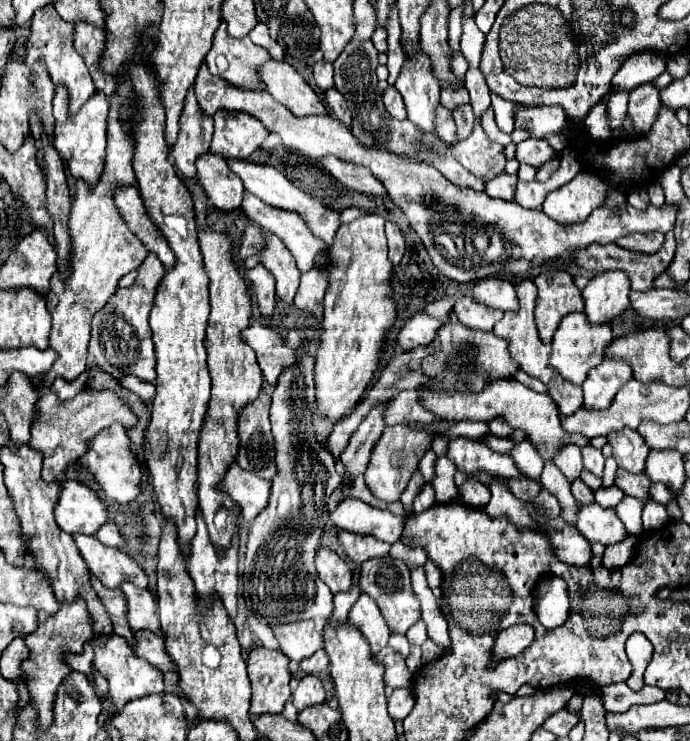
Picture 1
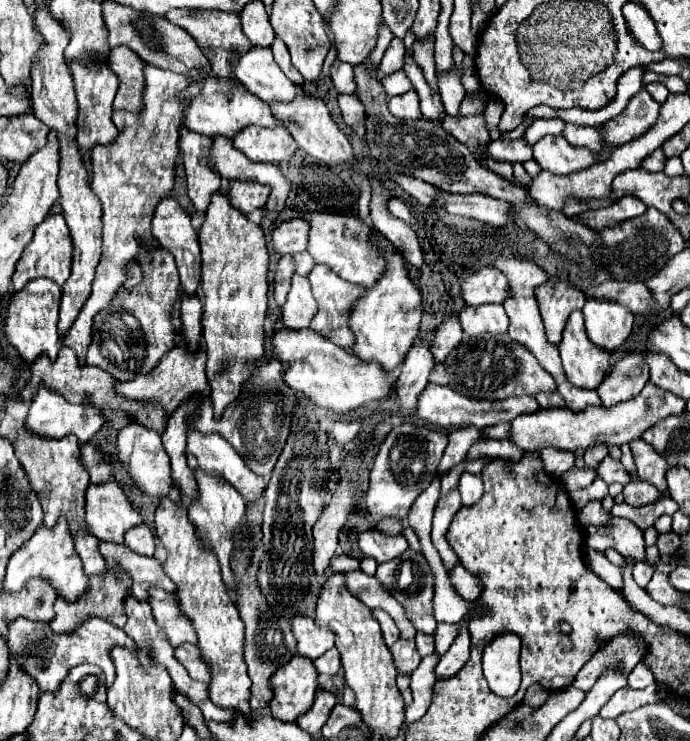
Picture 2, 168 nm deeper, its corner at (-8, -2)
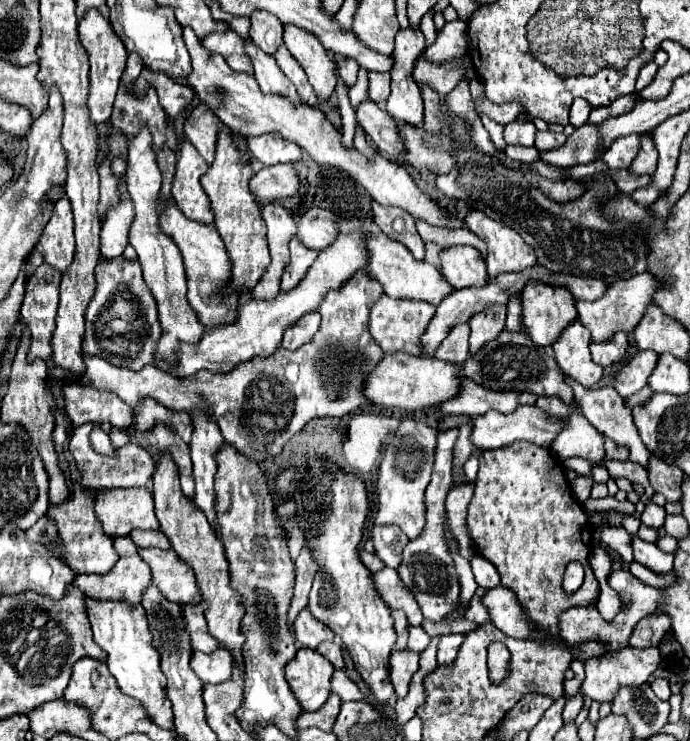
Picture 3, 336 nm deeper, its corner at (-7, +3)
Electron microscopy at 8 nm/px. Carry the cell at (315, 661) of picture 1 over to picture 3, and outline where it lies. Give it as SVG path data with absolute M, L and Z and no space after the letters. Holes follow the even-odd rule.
M322 642L316 650L318 650L318 654L322 654L326 660L330 660L334 668L342 668L342 666L344 666L342 646L340 646L338 642Z

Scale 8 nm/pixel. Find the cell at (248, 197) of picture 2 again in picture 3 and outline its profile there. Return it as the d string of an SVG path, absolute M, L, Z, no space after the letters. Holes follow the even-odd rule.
M276 164L258 170L250 178L252 194L262 200L280 200L298 192L298 176L292 164Z

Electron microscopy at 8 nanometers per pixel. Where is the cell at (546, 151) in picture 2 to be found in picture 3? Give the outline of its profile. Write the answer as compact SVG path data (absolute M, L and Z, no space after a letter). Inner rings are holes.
M548 130L548 132L536 132L536 148L542 150L542 152L556 150L564 142L566 142L566 136L562 132L552 132L552 130Z

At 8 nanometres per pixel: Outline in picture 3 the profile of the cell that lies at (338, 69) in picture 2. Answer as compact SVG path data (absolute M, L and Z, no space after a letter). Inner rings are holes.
M336 56L336 66L338 66L338 74L346 82L346 86L354 86L360 66L356 62L352 62L352 58L344 58L344 56Z

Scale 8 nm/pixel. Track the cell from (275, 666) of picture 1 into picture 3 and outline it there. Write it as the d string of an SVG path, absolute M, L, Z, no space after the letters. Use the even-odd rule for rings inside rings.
M300 648L296 658L286 664L286 680L302 712L318 710L330 696L330 678L334 666L316 650Z

